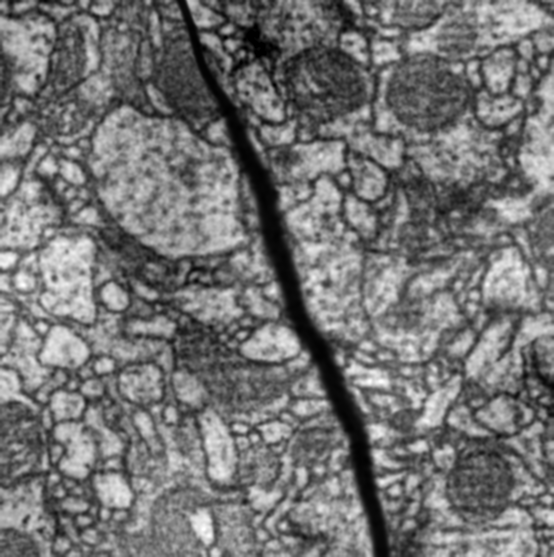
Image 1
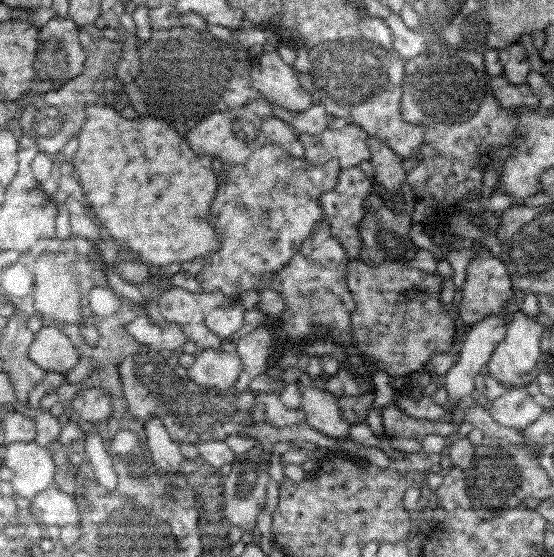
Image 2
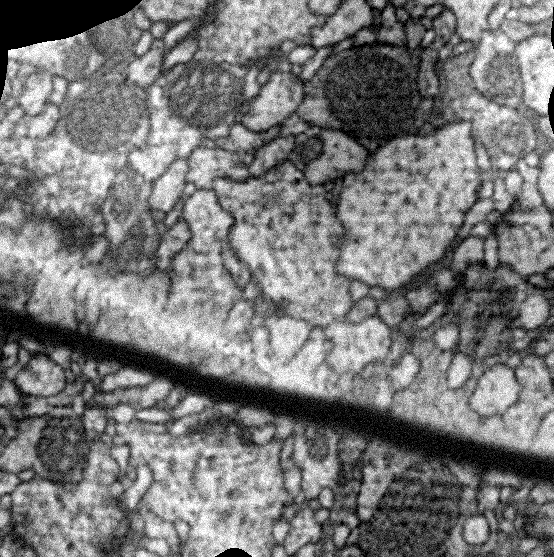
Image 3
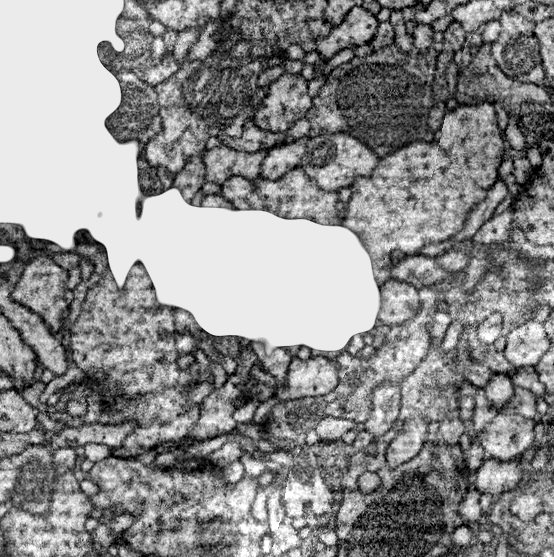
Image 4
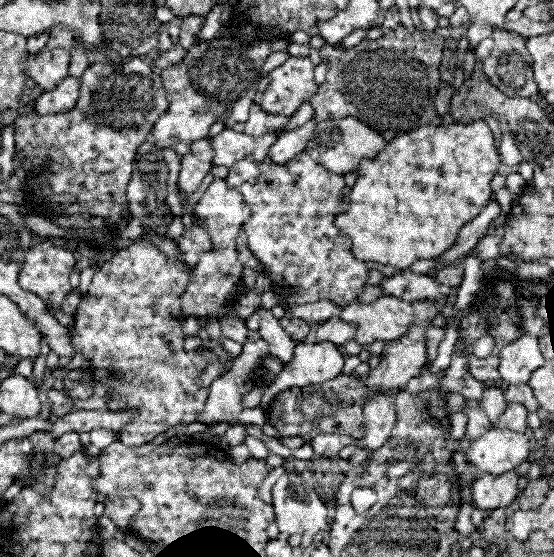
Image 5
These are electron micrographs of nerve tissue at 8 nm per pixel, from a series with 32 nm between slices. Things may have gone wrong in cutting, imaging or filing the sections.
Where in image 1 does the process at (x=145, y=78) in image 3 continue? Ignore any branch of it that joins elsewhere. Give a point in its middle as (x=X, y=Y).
(x=384, y=52)

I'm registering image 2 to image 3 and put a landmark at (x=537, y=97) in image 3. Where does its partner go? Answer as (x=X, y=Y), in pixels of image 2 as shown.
(x=18, y=82)

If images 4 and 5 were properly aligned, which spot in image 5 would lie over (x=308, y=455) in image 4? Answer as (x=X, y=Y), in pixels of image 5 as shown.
(x=302, y=471)

